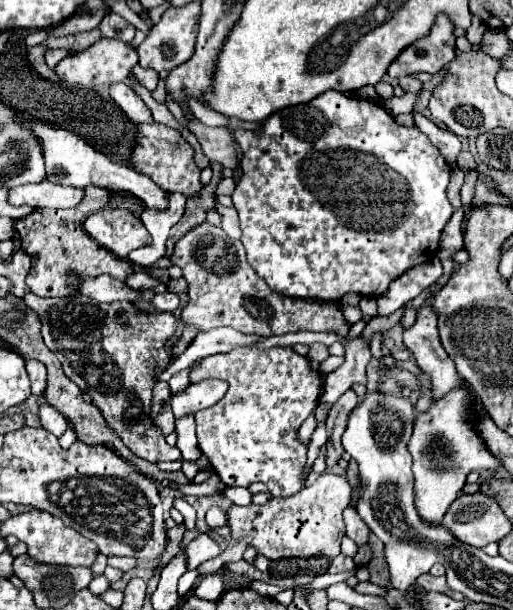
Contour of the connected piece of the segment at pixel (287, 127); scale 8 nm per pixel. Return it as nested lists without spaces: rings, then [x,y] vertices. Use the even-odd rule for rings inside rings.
[[[327,90],[305,104],[297,104],[291,108],[283,108],[273,112],[261,126],[261,130],[235,130],[235,140],[241,148],[241,178],[233,192],[233,204],[239,212],[241,222],[241,242],[247,252],[247,262],[251,268],[267,282],[269,288],[283,296],[291,298],[313,298],[325,302],[339,302],[347,292],[355,292],[361,296],[381,296],[387,292],[389,284],[405,274],[409,268],[429,262],[437,254],[437,244],[441,230],[449,222],[453,208],[445,196],[445,188],[449,184],[451,166],[445,162],[441,152],[429,142],[429,138],[417,126],[401,126],[395,118],[377,102],[363,98],[349,98],[337,90]]]

